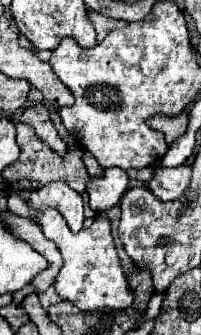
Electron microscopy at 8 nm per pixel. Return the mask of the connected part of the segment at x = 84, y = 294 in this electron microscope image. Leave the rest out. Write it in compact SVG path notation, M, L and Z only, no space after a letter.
M44 209L40 213L38 225L42 227L44 235L56 243L64 259L64 265L54 283L56 293L62 299L74 303L82 311L94 311L102 307L126 309L132 305L132 289L120 267L120 259L112 239L112 221L106 217L104 211L98 211L94 223L88 229L80 229L78 233L72 233L64 217L54 209Z

